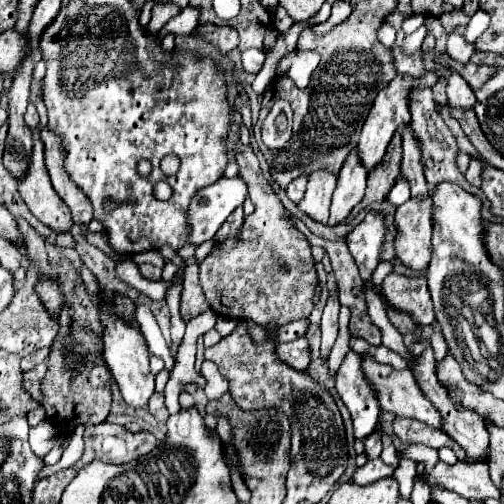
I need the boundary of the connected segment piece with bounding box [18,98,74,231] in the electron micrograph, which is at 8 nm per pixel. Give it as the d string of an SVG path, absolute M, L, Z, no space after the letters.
M38 98L34 101L38 113L40 113L40 123L36 129L32 129L32 139L34 139L34 149L32 149L32 157L30 157L30 163L28 163L28 169L24 173L24 177L18 179L18 191L22 195L22 199L26 201L28 209L42 221L46 223L48 227L52 227L54 231L70 231L72 227L72 215L70 215L70 209L68 205L60 199L60 195L54 191L52 183L50 183L50 177L48 177L48 169L46 169L46 163L44 163L44 143L40 139L40 131L42 127L48 123L46 119L46 107L42 98Z

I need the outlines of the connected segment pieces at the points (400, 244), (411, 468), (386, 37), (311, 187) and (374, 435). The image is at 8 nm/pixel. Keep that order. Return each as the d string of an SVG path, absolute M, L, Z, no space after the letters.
M428 193L426 199L408 199L404 205L396 211L396 225L398 225L398 237L396 237L396 257L412 269L424 269L430 263L432 257L432 229L434 229L434 203L432 195Z
M399 455L398 457L399 466L396 468L393 475L399 483L399 491L401 498L410 499L413 488L413 478L417 474L417 463L410 459L402 457L401 455Z
M384 23L382 31L378 31L378 39L382 41L382 45L394 47L394 43L396 43L396 29L390 23Z
M318 169L310 173L308 189L298 207L316 221L326 223L330 217L330 201L336 189L336 175L328 169Z
M378 425L366 439L364 439L364 445L366 445L366 455L368 459L376 459L382 451L382 427Z

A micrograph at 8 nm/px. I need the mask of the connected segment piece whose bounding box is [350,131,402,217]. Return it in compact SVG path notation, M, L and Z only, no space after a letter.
M396 131L390 145L388 145L388 149L386 149L384 161L380 165L376 165L374 169L370 169L366 195L352 209L350 217L354 217L360 209L368 209L374 201L382 201L388 195L390 187L394 185L396 177L400 175L400 159L402 159L402 137L400 137L400 131Z

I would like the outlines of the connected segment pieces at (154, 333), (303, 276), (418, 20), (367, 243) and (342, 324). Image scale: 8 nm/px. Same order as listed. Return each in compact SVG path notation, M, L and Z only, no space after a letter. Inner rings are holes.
M138 305L136 319L138 319L138 323L140 323L140 331L142 331L142 335L144 335L146 343L148 343L150 353L152 353L152 355L160 355L160 357L164 359L164 363L166 363L164 369L166 369L166 371L172 371L172 367L174 367L172 353L170 353L170 349L166 347L166 341L164 341L164 337L162 337L162 333L160 333L158 323L156 323L154 315L150 313L150 309L145 305Z
M244 145L238 147L238 167L240 167L240 177L248 183L248 197L256 205L256 211L244 219L240 233L236 237L228 237L222 243L218 243L208 253L208 257L200 263L200 281L204 287L206 299L216 315L230 317L230 319L244 317L258 325L274 323L276 327L280 327L280 325L286 325L298 319L308 319L314 307L312 291L316 283L316 267L314 267L314 259L310 253L310 243L296 229L294 219L288 215L280 197L274 193L272 185L262 175L260 163L252 147L244 147Z
M416 13L416 15L412 15L412 17L406 19L406 23L404 23L404 31L406 31L406 33L416 31L420 25L426 23L426 19L428 19L428 13ZM422 21L424 21L424 23L422 23Z
M370 209L360 225L356 225L348 235L348 249L354 257L360 277L366 285L372 285L372 273L380 263L382 245L386 239L386 215Z
M341 306L338 318L338 337L328 357L328 367L333 378L335 378L344 357L351 350L349 346L351 337L349 332L349 321L350 309L346 306Z

